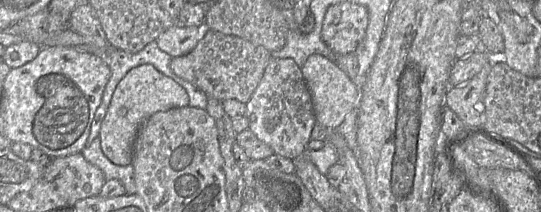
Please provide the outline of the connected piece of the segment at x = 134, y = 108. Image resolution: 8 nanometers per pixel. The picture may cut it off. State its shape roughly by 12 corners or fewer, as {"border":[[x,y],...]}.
{"border":[[154,66],[115,88],[99,137],[114,164],[133,160],[142,123],[189,106],[186,91]]}

